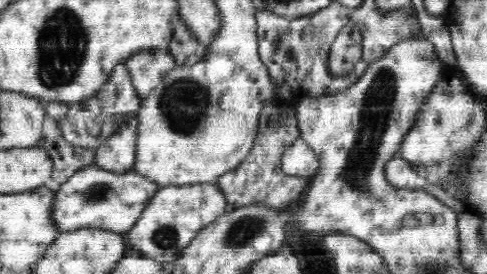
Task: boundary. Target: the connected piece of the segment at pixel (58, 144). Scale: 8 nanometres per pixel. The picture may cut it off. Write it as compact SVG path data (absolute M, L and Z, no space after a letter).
M57 137L53 141L44 141L39 144L47 150L53 160L53 171L47 187L57 190L73 173L94 165L94 149L74 146L64 141L64 137Z

